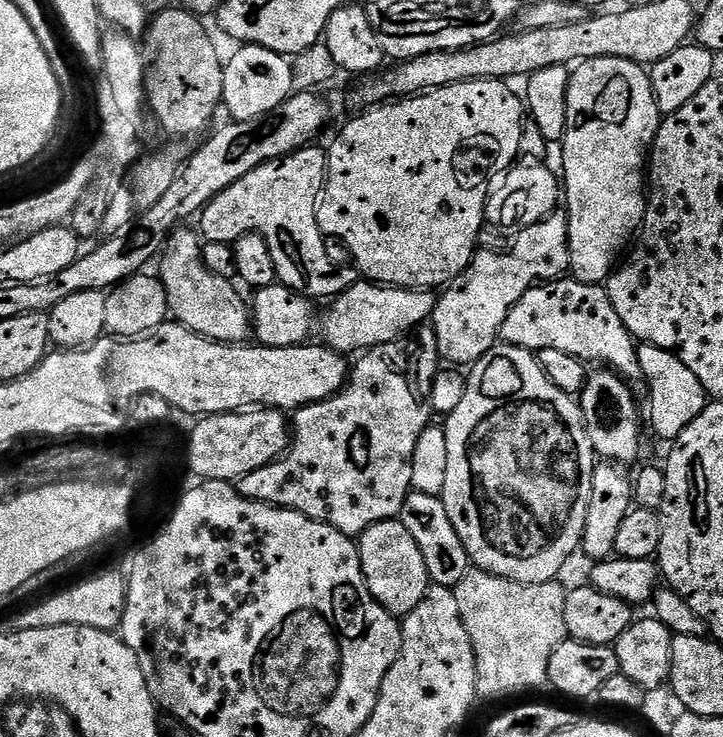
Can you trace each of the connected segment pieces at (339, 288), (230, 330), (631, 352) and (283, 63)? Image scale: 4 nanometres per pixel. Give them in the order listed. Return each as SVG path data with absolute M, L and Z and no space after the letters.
M309 146L300 149L298 152L291 152L288 156L281 156L279 160L269 160L267 164L258 166L254 170L250 170L250 174L246 174L246 178L238 178L238 182L234 182L226 190L222 190L222 194L218 194L204 207L204 211L200 213L198 217L198 232L201 237L209 244L230 244L236 243L238 238L242 238L246 234L251 232L257 232L262 239L266 242L266 246L270 246L270 258L274 258L274 270L276 271L276 278L279 283L285 284L290 290L302 293L303 296L309 298L317 298L316 296L328 296L327 298L335 298L340 293L350 287L351 284L357 283L358 272L355 267L349 266L349 268L339 268L338 265L332 264L332 260L328 257L328 248L326 243L326 237L323 232L320 231L320 223L316 217L316 210L320 203L320 198L324 190L324 181L328 175L328 154L323 147L316 148L317 146Z
M188 226L177 227L158 260L158 278L168 295L171 315L208 340L217 340L220 344L244 344L247 336L249 339L253 335L249 301L240 297L241 289L229 277L214 274L204 265L201 237L193 229L192 232Z
M559 278L536 284L526 290L526 294L508 312L498 336L505 344L513 344L537 354L542 350L562 350L566 354L574 354L574 358L589 365L596 364L592 366L603 366L629 382L639 381L642 377L642 366L638 362L638 341L630 334L630 330L626 330L622 318L618 318L618 310L614 310L614 302L610 302L607 287L599 284L587 284L575 278Z
M257 44L237 47L232 57L224 64L223 111L229 112L232 120L253 120L270 115L292 95L292 60L274 50L266 50Z

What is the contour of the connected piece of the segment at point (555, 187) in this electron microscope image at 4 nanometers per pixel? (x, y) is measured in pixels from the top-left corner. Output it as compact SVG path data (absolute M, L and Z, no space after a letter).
M517 163L503 173L489 187L488 201L484 207L484 219L487 227L497 228L500 232L517 234L527 227L542 222L557 211L562 200L562 184L554 173L544 164Z

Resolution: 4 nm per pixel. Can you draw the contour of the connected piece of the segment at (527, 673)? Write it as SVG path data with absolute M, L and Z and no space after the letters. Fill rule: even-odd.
M479 570L469 571L466 578L462 578L462 582L458 582L454 589L458 598L458 614L462 614L462 626L466 626L466 634L470 634L470 642L472 649L476 655L476 695L488 700L496 700L499 696L512 696L515 692L528 692L531 688L545 687L548 684L548 667L550 666L550 658L554 654L554 650L568 636L566 630L566 598L568 592L566 588L560 585L560 582L551 580L545 584L519 584L513 580L504 580L500 576L494 576L490 572L482 572Z

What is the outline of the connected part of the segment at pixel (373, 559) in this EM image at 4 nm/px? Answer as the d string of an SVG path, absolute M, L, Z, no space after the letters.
M399 518L383 520L358 537L358 547L362 574L372 597L394 617L410 615L418 602L426 598L426 590L430 587L426 562L422 558L422 550L418 550L418 542L414 542L414 534L406 530Z

